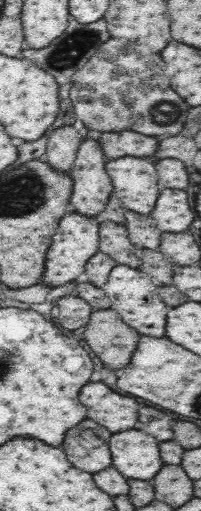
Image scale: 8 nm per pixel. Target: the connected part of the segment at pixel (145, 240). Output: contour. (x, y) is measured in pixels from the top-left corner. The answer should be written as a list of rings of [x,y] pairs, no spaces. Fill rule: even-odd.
[[[126,209],[125,227],[133,245],[146,249],[159,249],[161,230],[152,215],[144,215]]]

